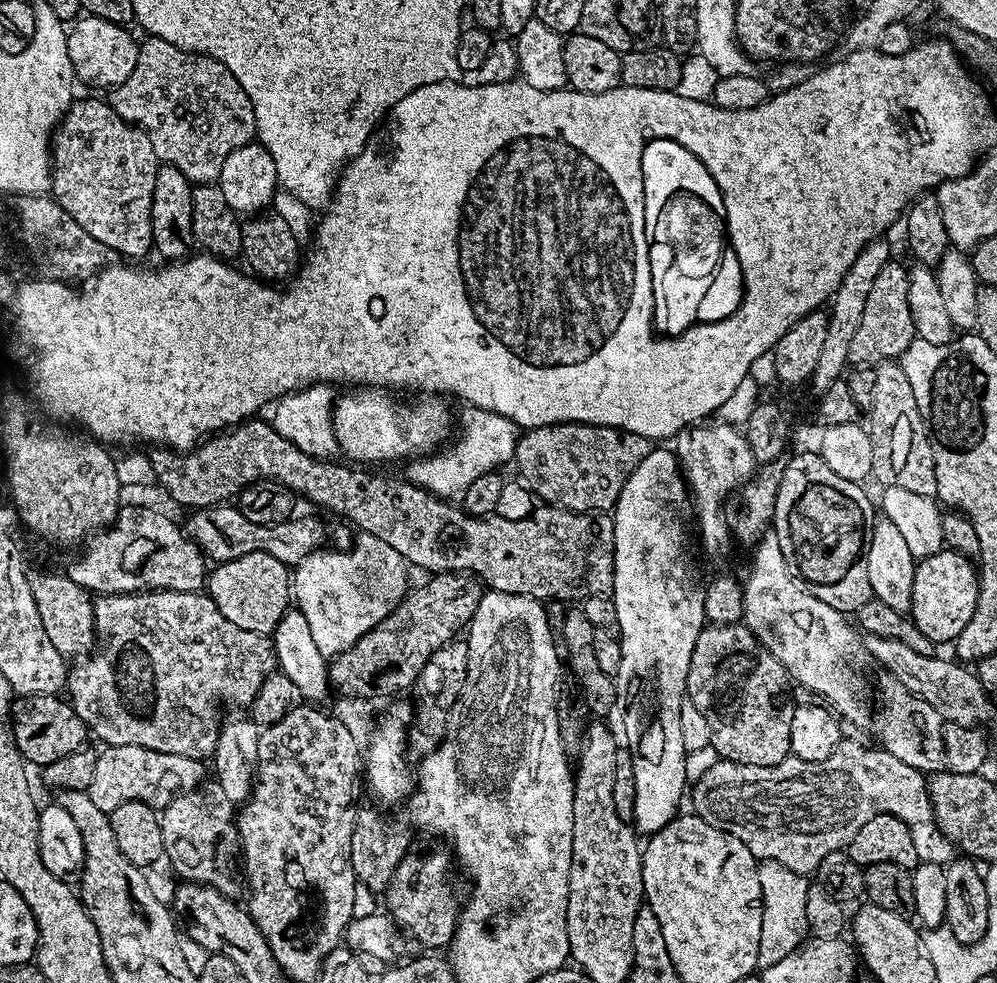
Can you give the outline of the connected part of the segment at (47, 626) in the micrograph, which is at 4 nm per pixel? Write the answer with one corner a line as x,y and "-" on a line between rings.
29,567
27,573
34,606
38,606
38,618
42,618
42,630
46,630
46,638
50,638
54,650
65,658
87,657
96,643
93,593
78,586
78,582
71,580
63,571
43,572
40,568

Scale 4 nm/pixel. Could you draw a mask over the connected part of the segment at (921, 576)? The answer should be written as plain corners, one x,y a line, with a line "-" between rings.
941,550
923,557
914,570
910,619
926,638
938,646
951,645
962,634
966,622
974,618
978,606
980,578
978,568
969,557
951,550

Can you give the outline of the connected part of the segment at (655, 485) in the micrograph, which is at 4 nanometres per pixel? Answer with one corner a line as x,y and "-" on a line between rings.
656,446
653,447
650,454
646,454
646,458
642,458
642,462
638,462
638,466
634,470
634,474
630,474
630,478
626,478
626,486
622,486
622,494
618,498
614,511
611,513
612,521
614,521
614,582
612,583
611,598
614,606
618,610
618,639
622,646
622,666
618,666
618,674
615,676
616,694
619,703
624,704
624,736
626,739
626,747
632,752
632,761
634,762
634,782
636,783
636,801
634,802
634,824
641,833
651,834
662,830
678,815
676,807
680,804
680,799
686,796
686,755
681,737
681,727
679,726
679,706
686,698
686,689
688,686
688,671
690,670
690,658
694,650
694,642
698,642
698,634
706,627
706,619
704,615
704,594
705,585
700,584
700,576
696,573
696,564
692,561
692,548
688,545
688,523
694,520
694,504
690,499
690,489
686,483
679,460
676,453
671,447

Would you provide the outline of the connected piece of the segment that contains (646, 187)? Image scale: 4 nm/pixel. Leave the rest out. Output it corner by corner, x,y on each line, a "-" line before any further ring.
670,139
648,141
642,152
642,176
644,203
648,205
649,214
654,214
656,218
666,215
668,203
675,196
685,196
692,203
692,209
681,215
670,230
674,240
684,240
684,236
688,236
688,224
692,224
696,232
700,232
700,228
704,228
704,232
712,232
712,212
716,212
716,220
725,220
724,198
716,185
716,177
706,170
706,166
702,166
692,151
686,150
680,143

